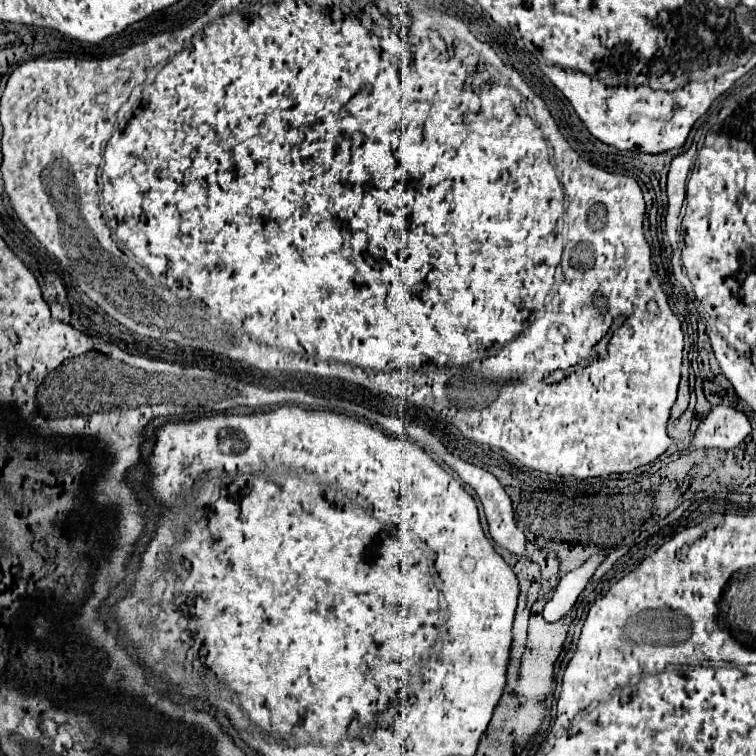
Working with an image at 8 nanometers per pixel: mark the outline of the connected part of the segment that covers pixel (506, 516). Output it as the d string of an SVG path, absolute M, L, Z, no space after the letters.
M432 439L432 445L430 445L430 441L424 443L424 445L426 445L426 447L432 447L432 453L436 453L448 467L452 467L452 469L460 475L462 481L466 481L470 487L474 487L474 491L476 491L478 497L482 499L482 507L484 507L484 511L486 511L486 519L488 519L488 525L490 525L490 537L492 537L498 545L506 547L510 553L520 553L520 555L524 555L526 537L524 537L524 533L516 527L512 501L510 501L510 497L506 495L504 487L498 483L498 479L496 479L490 471L486 471L486 469L482 469L482 467L476 467L476 465L472 465L472 463L466 463L466 461L454 457L452 453L448 453L446 447L444 447L438 439Z

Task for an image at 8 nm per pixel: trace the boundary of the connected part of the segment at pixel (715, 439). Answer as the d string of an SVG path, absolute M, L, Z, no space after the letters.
M716 405L704 415L702 423L696 427L692 449L698 449L698 447L734 449L746 439L746 435L750 435L750 431L752 431L752 425L744 411L738 411L726 405Z

